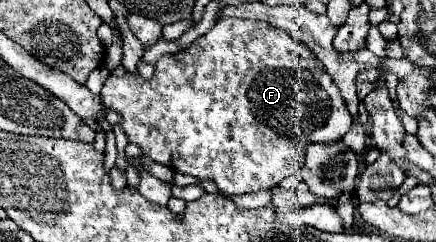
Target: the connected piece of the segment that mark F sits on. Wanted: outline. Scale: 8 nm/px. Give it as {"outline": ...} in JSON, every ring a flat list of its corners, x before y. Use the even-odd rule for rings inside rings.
{"outline":[[235,17,219,19,215,27,193,41,189,49,163,55,155,63,151,81,143,81,139,75,131,73,125,73,125,77,109,75,101,89,101,101,105,107,123,115,121,127,129,141,143,149,143,155,157,163,171,165,185,175,213,179,227,195,275,187,281,179,289,177,289,171,285,171,287,165,301,167,305,163,307,143,337,141,351,125,351,113,337,85,305,43,295,41,289,33,267,21]]}

